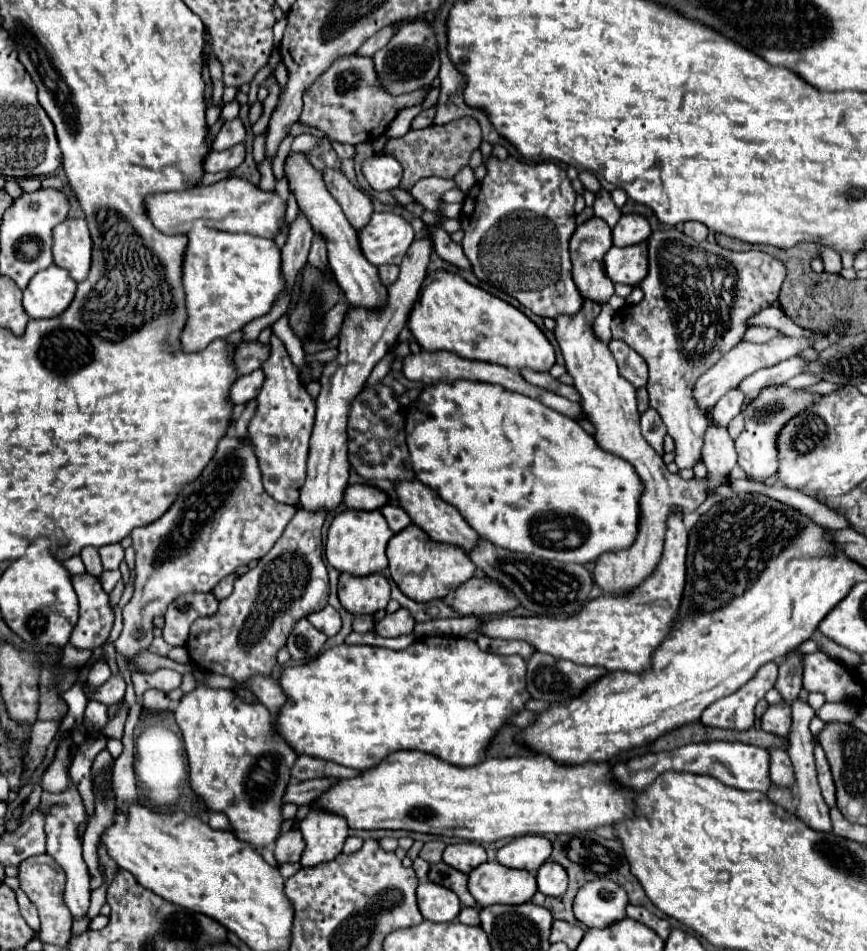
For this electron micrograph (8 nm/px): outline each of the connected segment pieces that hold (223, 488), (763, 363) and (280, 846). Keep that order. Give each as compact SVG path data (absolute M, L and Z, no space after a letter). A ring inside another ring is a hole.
M223 438L217 446L217 452L211 464L203 470L203 474L189 486L183 488L177 502L153 524L143 528L135 528L131 532L133 548L137 554L135 566L135 592L131 602L123 608L123 632L115 640L115 650L131 660L135 654L145 652L153 642L153 618L163 616L167 606L187 594L187 592L211 592L217 582L225 576L233 574L239 566L245 566L253 560L263 558L271 546L283 534L287 522L297 512L295 506L287 506L275 502L261 484L261 472L257 466L257 458L251 444L243 444L237 438Z
M809 330L807 332L807 336L777 336L777 338L771 338L769 342L763 342L763 344L753 344L753 342L739 342L739 346L735 346L729 354L725 354L713 368L709 368L699 380L697 380L697 384L695 384L695 400L697 400L697 404L707 412L707 410L711 410L715 404L717 404L717 400L727 392L727 390L731 390L731 388L735 388L745 376L749 376L749 374L753 374L753 372L757 372L757 370L761 370L761 368L767 368L767 366L773 366L773 364L777 364L777 362L781 362L781 360L787 360L787 358L791 358L791 356L795 356L795 354L799 354L799 352L803 352L805 348L809 348L811 344L813 344L813 340L815 340L815 336L827 336L827 334L823 334L821 330Z
M289 830L275 842L275 856L277 856L279 864L299 862L303 850L305 850L305 842L303 842L303 834L299 830Z

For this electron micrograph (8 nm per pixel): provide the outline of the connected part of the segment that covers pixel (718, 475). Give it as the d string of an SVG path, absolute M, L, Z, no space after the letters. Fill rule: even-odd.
M711 412L707 414L707 420L709 420L709 426L705 432L701 458L707 464L707 476L709 476L711 488L717 488L723 482L723 476L731 472L731 468L737 464L737 452L731 436L727 434L727 428L715 426L711 422Z

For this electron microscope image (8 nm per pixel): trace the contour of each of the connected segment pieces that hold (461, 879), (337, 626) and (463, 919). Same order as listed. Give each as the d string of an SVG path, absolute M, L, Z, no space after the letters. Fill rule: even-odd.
M437 862L437 864L431 864L427 878L435 884L441 884L441 886L453 890L459 896L463 906L477 906L477 902L473 900L473 896L467 890L467 874L447 866L445 862Z
M325 606L323 610L309 614L307 618L317 630L321 630L327 636L335 636L341 630L341 616L333 606Z
M461 908L457 920L459 920L461 924L479 926L479 908Z

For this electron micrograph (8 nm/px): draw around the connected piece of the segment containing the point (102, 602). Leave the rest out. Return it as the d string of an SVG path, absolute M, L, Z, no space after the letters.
M87 572L73 576L73 588L79 596L79 622L69 642L79 650L95 650L105 644L113 626L109 596L101 588L99 578Z

